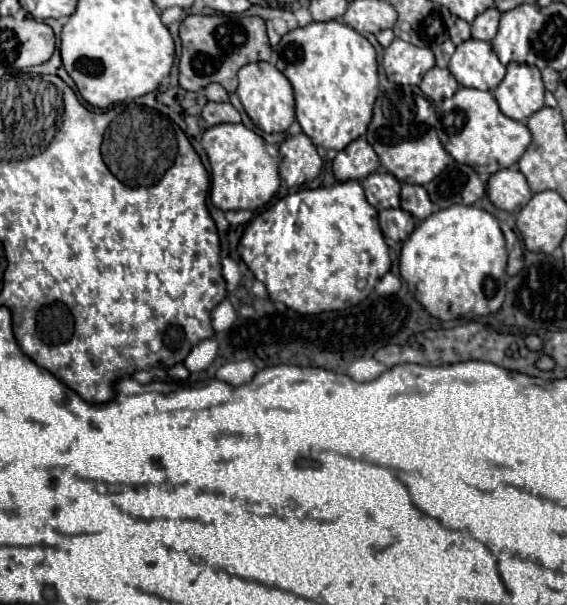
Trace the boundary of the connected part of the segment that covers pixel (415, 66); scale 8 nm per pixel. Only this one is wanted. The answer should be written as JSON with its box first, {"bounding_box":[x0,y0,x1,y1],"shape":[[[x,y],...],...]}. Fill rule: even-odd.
{"bounding_box":[383,38,435,86],"shape":[[[395,38],[383,54],[383,68],[393,84],[413,84],[417,86],[425,72],[435,66],[435,56],[429,48],[413,46],[401,38]]]}

